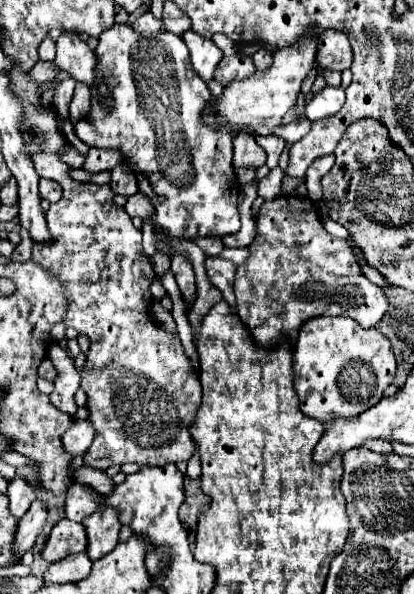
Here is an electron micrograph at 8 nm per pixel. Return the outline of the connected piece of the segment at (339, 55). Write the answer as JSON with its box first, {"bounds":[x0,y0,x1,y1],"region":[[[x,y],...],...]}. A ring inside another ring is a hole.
{"bounds":[316,30,352,70],"region":[[[326,30],[318,40],[316,66],[324,70],[346,70],[352,64],[352,50],[346,34],[336,30]]]}

